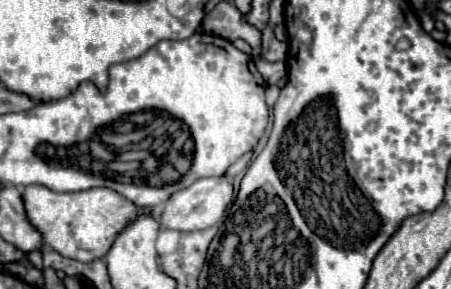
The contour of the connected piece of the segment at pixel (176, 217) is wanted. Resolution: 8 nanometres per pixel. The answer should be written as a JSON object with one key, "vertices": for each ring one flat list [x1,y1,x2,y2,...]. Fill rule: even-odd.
{"vertices":[[220,176,220,178,200,178,194,184,190,184,184,190,174,192,164,208,162,214,158,218,160,228,170,228,170,230,178,230,178,232,194,232,194,230,204,230,208,226,214,226,220,216,224,216,226,206,232,200,232,184]]}

